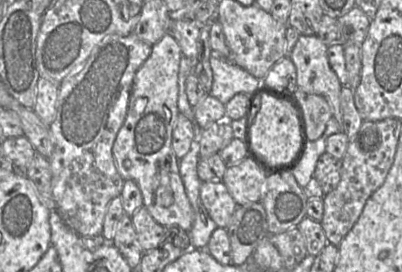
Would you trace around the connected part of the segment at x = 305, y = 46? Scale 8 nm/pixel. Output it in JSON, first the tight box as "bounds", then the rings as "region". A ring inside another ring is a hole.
{"bounds":[288,35,343,130],"region":[[[300,35],[288,57],[296,67],[298,89],[323,96],[342,130],[340,95],[343,85],[329,64],[327,49],[328,45],[317,35]]]}

